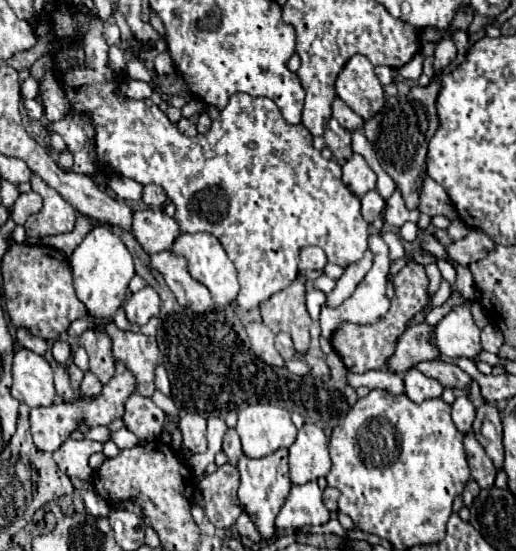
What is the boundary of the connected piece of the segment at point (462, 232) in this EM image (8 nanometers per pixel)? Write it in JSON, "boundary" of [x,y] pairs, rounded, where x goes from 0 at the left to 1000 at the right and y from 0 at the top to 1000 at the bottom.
{"boundary":[[[891,397],[876,401],[872,412],[868,412],[868,430],[872,430],[876,437],[888,437],[907,426],[907,423],[911,423],[911,412],[903,412]]]}

